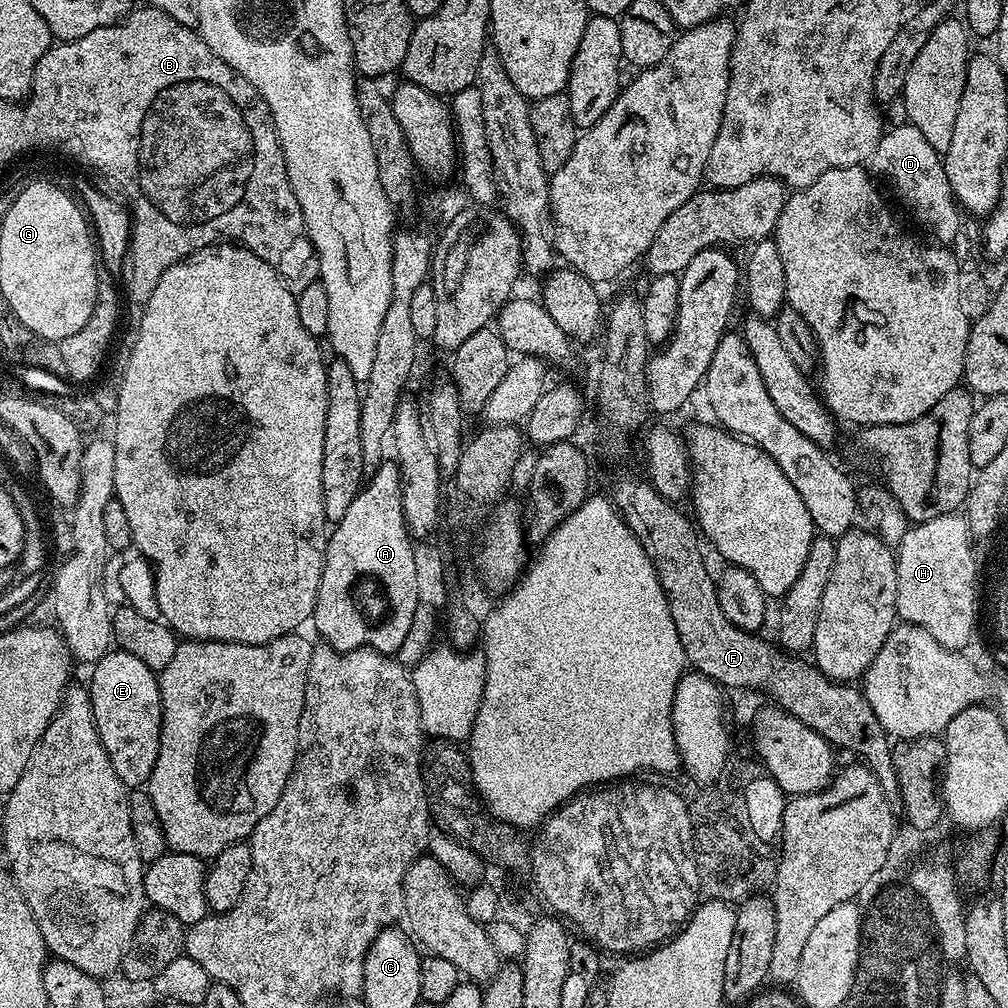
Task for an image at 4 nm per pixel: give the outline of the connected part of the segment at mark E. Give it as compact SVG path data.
M123 650L107 652L100 661L91 665L90 672L92 672L92 684L90 683L92 709L102 746L114 766L114 774L122 778L122 782L129 790L139 789L147 785L160 749L160 682L157 673L148 668L146 662L142 662L142 658L134 658L134 654Z

